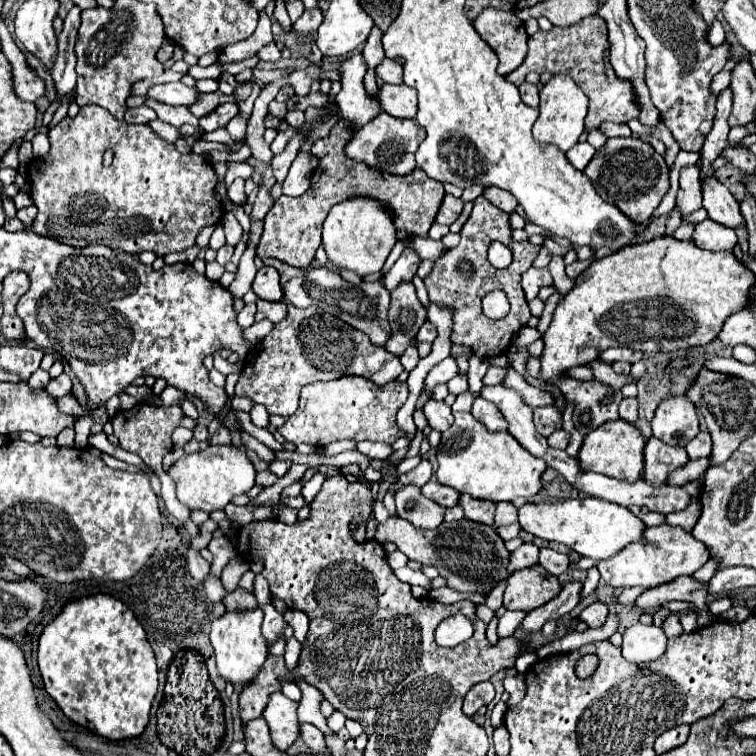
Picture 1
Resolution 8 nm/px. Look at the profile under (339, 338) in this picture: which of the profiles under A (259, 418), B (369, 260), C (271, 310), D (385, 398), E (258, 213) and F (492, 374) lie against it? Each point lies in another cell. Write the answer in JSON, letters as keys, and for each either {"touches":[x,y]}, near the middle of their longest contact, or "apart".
{"A":{"touches":[264,407]},"B":"apart","C":{"touches":[284,316]},"D":{"touches":[333,379]},"E":"apart","F":"apart"}

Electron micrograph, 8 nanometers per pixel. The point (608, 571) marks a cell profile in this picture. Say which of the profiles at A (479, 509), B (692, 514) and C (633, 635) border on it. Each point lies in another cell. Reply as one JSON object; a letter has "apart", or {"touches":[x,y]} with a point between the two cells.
{"A":"apart","B":{"touches":[679,526]},"C":"apart"}

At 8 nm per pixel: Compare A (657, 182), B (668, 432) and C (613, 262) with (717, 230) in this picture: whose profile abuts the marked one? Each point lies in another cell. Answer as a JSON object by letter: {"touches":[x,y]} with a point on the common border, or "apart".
{"A":"apart","B":"apart","C":{"touches":[709,249]}}

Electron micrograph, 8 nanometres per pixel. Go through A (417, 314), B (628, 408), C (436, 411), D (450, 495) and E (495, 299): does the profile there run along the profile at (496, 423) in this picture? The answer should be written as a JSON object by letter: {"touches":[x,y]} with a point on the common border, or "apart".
{"A":"apart","B":"apart","C":"apart","D":"apart","E":"apart"}

